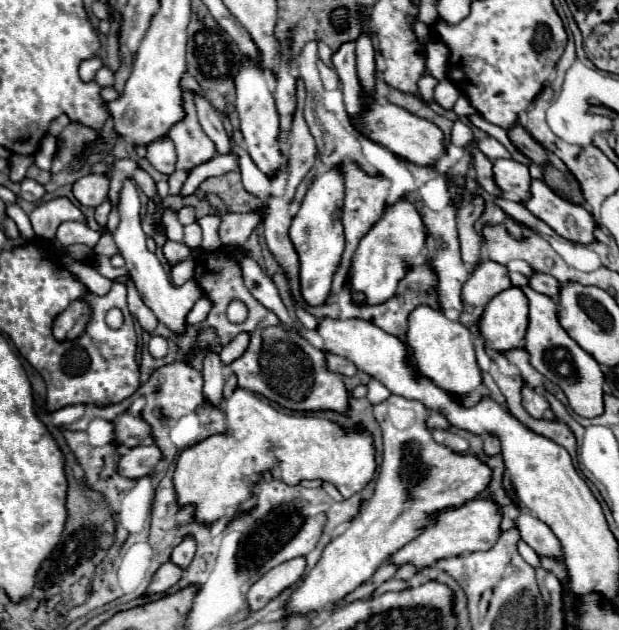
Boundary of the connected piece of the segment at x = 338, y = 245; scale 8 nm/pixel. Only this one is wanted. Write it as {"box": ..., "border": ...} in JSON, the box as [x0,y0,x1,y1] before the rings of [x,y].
{"box":[289,167,345,305],"border":[[[333,167],[311,183],[289,227],[289,239],[299,255],[301,295],[307,305],[323,305],[327,301],[331,279],[333,273],[337,271],[337,261],[341,261],[341,253],[345,247],[345,237],[341,237],[341,221],[337,221],[337,217],[341,217],[341,197],[343,197],[341,173],[337,167]]]}

